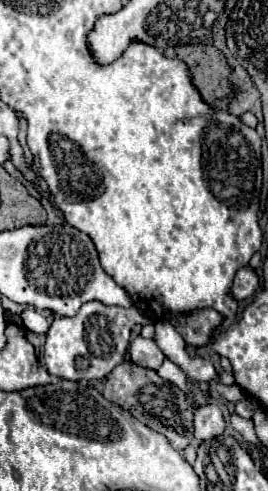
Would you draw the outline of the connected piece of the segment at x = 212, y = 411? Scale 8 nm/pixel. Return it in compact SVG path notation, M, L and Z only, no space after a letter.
M200 405L194 413L194 437L202 443L224 433L224 417L216 405Z

